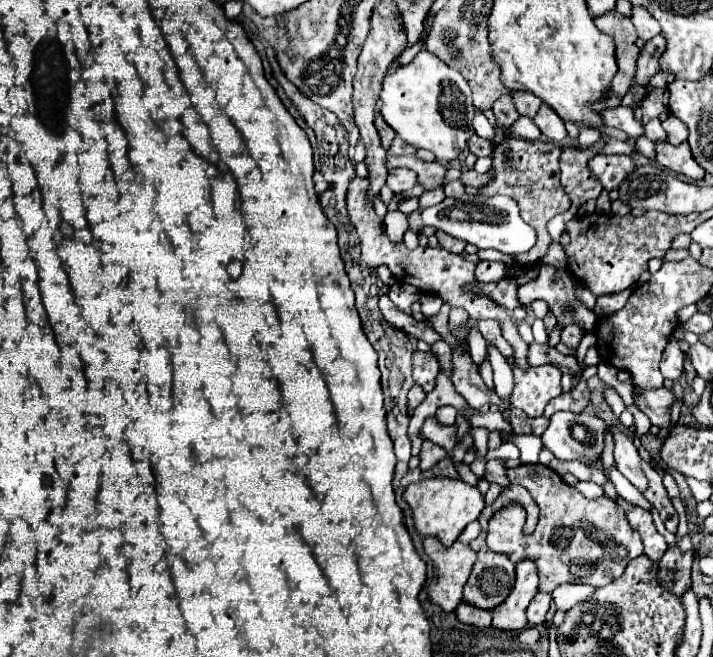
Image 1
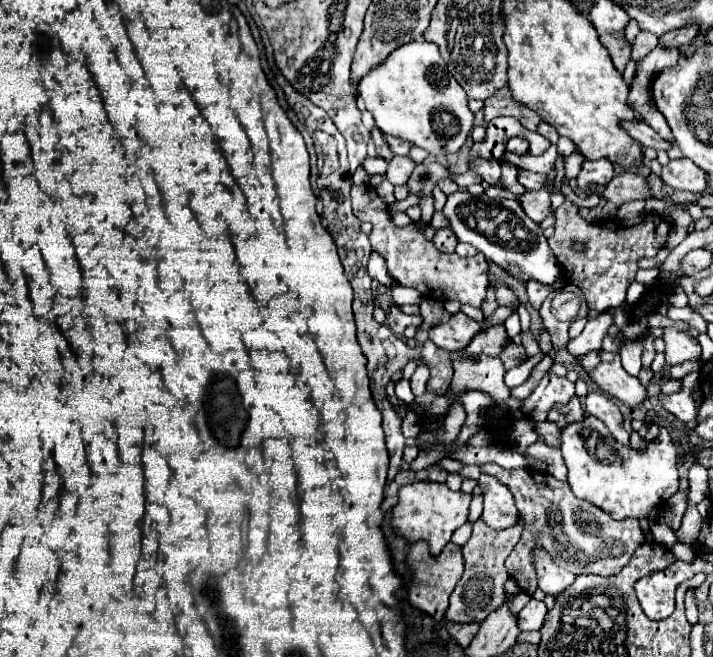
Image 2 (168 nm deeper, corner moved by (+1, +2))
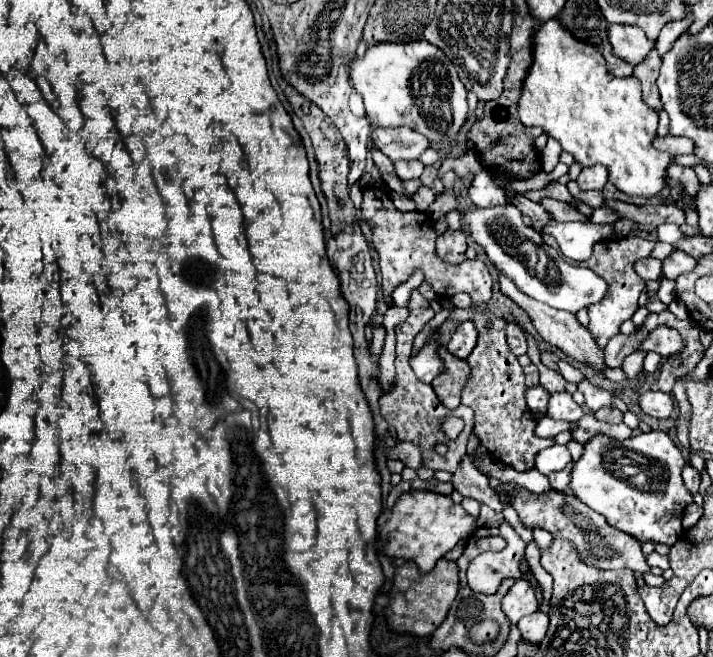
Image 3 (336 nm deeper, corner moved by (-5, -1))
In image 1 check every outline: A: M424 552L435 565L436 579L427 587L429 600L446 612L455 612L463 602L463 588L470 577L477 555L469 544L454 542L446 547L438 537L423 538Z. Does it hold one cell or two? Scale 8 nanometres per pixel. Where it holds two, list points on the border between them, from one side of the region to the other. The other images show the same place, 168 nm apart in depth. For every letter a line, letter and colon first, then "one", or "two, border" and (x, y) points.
A: one

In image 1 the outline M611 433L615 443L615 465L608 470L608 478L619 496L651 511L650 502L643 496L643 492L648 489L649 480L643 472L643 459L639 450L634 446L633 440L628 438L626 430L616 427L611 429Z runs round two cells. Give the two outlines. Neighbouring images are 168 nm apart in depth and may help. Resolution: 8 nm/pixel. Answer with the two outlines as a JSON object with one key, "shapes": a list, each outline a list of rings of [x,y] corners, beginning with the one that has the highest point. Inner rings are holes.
{"shapes":[[[[620,427],[611,429],[615,447],[613,456],[615,458],[616,469],[623,477],[629,480],[635,488],[643,493],[648,489],[648,477],[643,472],[643,459],[640,457],[639,450],[634,446],[633,440],[628,438],[626,430]]],[[[616,465],[608,470],[608,478],[610,478],[612,484],[614,484],[614,488],[619,496],[624,497],[625,500],[630,501],[632,504],[637,504],[651,511],[650,502],[644,498],[643,493],[638,491],[628,479],[623,477],[623,474],[619,473]]]]}

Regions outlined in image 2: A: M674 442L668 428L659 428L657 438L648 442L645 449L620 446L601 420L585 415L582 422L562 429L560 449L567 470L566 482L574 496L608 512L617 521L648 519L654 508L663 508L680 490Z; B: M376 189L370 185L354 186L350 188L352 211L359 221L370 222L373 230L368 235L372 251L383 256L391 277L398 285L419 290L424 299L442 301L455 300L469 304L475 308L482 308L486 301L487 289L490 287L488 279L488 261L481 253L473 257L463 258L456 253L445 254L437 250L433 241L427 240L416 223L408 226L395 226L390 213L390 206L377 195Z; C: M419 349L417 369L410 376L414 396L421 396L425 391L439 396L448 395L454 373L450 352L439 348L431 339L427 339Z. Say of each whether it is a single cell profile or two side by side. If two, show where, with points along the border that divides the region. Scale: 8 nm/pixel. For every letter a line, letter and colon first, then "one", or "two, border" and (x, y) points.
A: one
B: one
C: two, border (419, 360), (429, 369), (429, 377), (425, 384), (426, 390)

